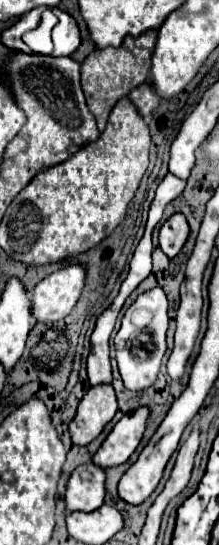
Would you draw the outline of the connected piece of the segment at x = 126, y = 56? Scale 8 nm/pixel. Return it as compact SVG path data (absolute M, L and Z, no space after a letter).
M156 29L144 31L140 37L126 37L120 47L104 47L94 49L86 61L82 63L82 79L84 79L84 95L88 99L88 109L96 115L98 129L104 131L108 123L108 115L118 99L128 95L134 87L148 81L148 71L152 67L152 51L156 47Z

